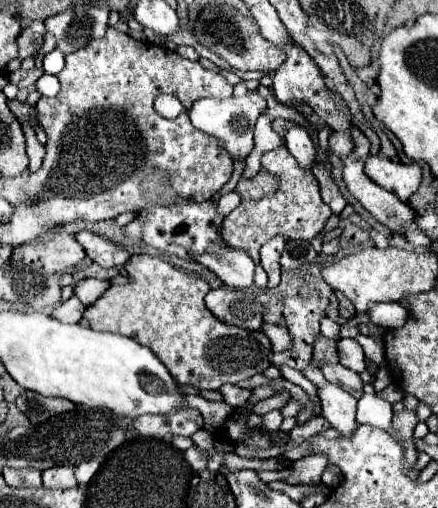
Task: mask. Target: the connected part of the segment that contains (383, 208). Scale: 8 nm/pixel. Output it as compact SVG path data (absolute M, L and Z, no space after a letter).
M351 124L351 136L353 136L355 148L353 148L353 152L343 160L343 164L345 164L345 168L343 168L343 180L345 180L345 184L347 184L347 190L363 204L363 208L365 208L375 220L379 220L381 224L385 224L393 234L401 234L403 226L407 226L407 224L411 224L411 222L417 220L415 210L411 210L409 204L401 202L393 192L387 192L385 188L381 188L379 184L375 184L373 180L367 178L367 174L363 172L363 164L365 164L365 160L369 158L371 142L369 142L367 136L365 136L357 126L353 126L353 124Z

